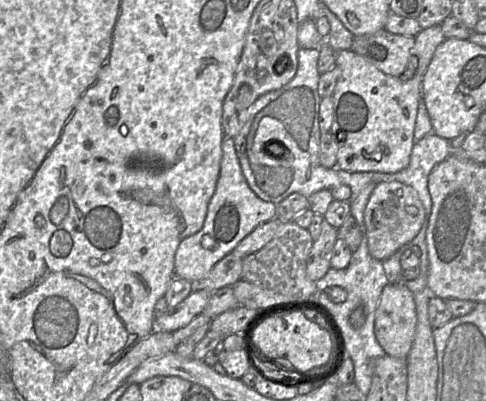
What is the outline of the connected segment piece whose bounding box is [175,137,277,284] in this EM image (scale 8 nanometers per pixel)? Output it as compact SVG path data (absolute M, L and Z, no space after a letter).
M224 137L219 177L204 224L200 231L180 242L175 254L175 275L193 284L199 283L217 262L231 253L257 226L274 219L276 206L261 200L250 189L241 170L234 139Z

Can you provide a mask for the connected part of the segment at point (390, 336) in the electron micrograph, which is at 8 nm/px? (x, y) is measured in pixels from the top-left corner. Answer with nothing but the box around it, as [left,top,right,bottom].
[374,282,417,359]

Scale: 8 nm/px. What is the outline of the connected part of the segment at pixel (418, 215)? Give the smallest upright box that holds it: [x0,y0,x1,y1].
[364,181,424,261]

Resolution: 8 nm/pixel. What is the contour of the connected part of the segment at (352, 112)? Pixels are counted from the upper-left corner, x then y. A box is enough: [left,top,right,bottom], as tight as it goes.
[330,25,445,174]

